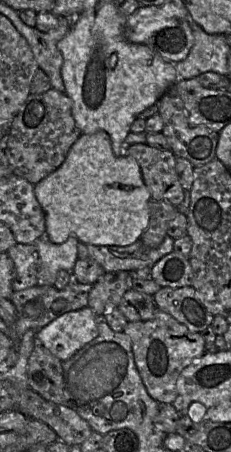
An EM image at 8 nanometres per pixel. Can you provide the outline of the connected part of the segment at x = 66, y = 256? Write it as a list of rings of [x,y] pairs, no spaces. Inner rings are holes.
[[[46,235],[41,236],[35,243],[37,251],[37,283],[40,286],[53,286],[59,271],[71,274],[78,259],[77,245],[79,240],[70,236],[61,244],[54,244]]]

